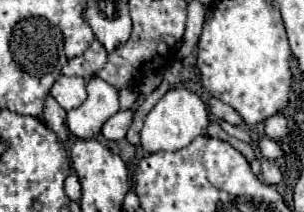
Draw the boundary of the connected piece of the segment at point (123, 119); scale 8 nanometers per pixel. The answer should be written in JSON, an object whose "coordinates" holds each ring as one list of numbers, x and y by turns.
{"coordinates":[[119,111,115,113,113,117,109,117,101,129,103,137,109,139,109,141,119,141,125,137,129,125,131,125,131,119,133,119,133,111]]}

